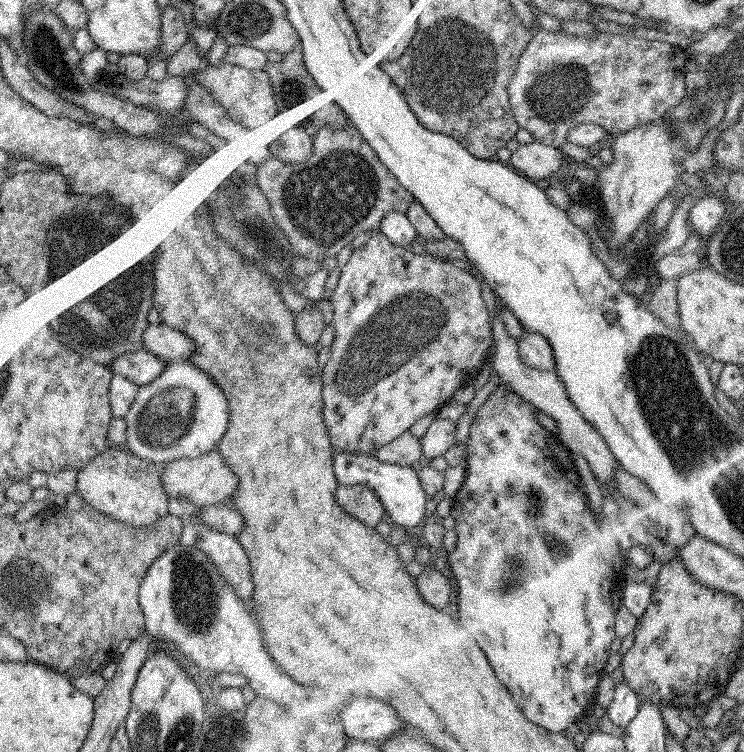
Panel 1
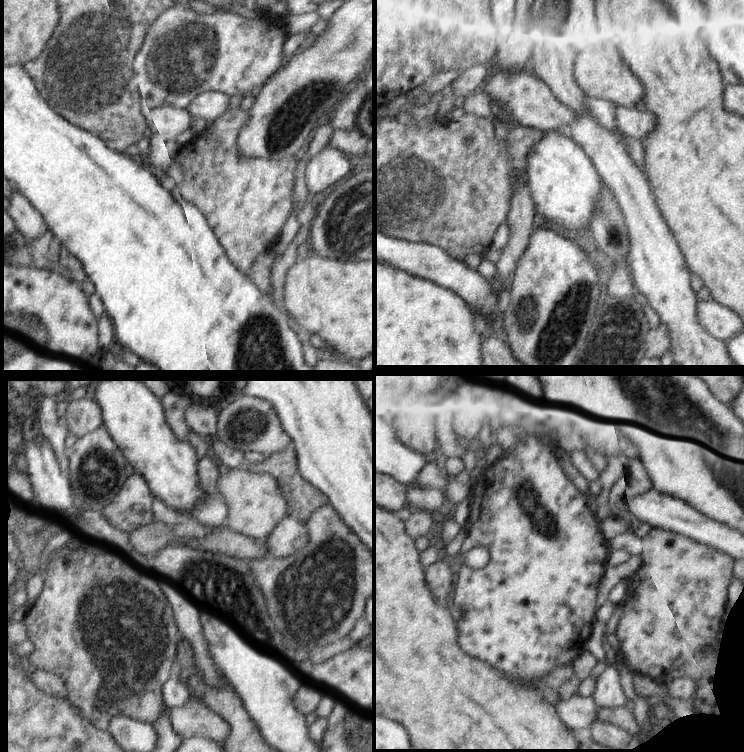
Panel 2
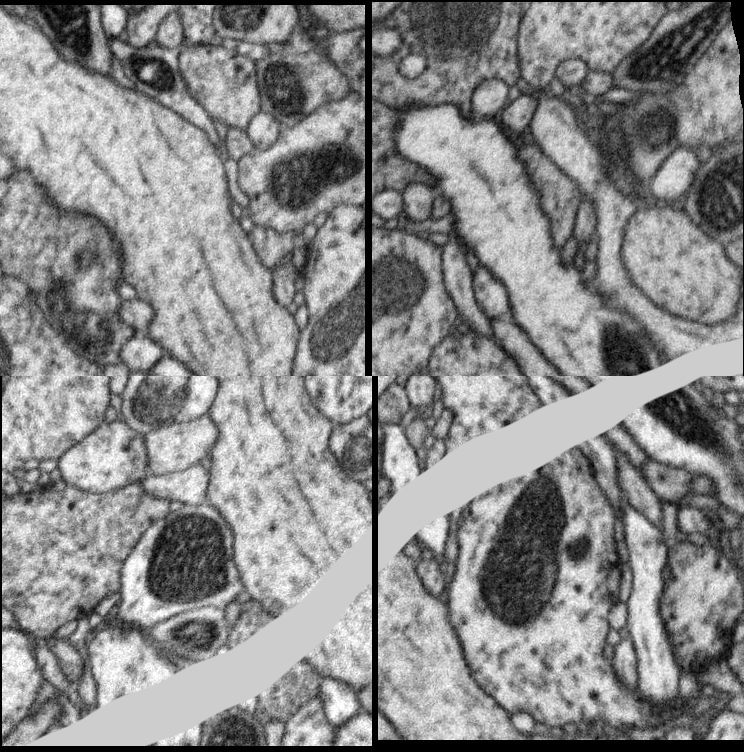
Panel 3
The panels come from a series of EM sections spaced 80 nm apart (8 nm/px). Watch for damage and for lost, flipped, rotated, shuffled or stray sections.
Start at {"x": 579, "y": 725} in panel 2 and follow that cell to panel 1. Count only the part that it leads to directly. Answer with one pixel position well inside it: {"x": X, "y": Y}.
{"x": 602, "y": 745}

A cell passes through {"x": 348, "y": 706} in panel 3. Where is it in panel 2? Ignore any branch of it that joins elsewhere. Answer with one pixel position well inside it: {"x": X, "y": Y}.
{"x": 381, "y": 738}

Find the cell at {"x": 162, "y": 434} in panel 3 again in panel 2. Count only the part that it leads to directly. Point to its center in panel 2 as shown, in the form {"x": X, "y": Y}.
{"x": 599, "y": 72}

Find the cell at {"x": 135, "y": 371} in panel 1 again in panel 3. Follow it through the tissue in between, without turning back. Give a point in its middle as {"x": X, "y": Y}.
{"x": 139, "y": 354}

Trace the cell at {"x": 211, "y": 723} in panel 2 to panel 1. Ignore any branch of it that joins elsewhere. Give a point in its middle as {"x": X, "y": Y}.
{"x": 168, "y": 344}

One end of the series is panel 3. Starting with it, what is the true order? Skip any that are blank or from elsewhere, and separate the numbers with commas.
3, 1, 2

